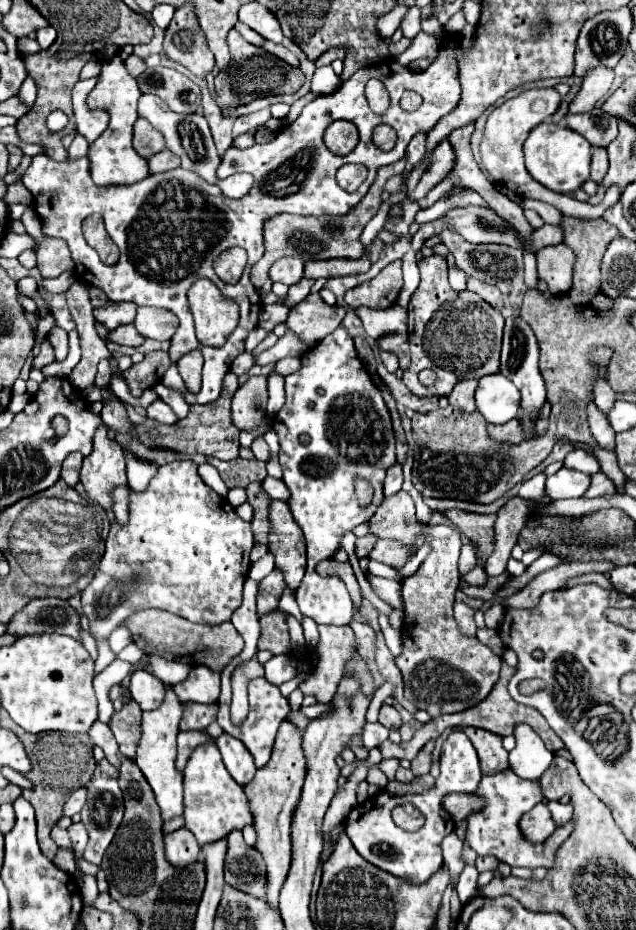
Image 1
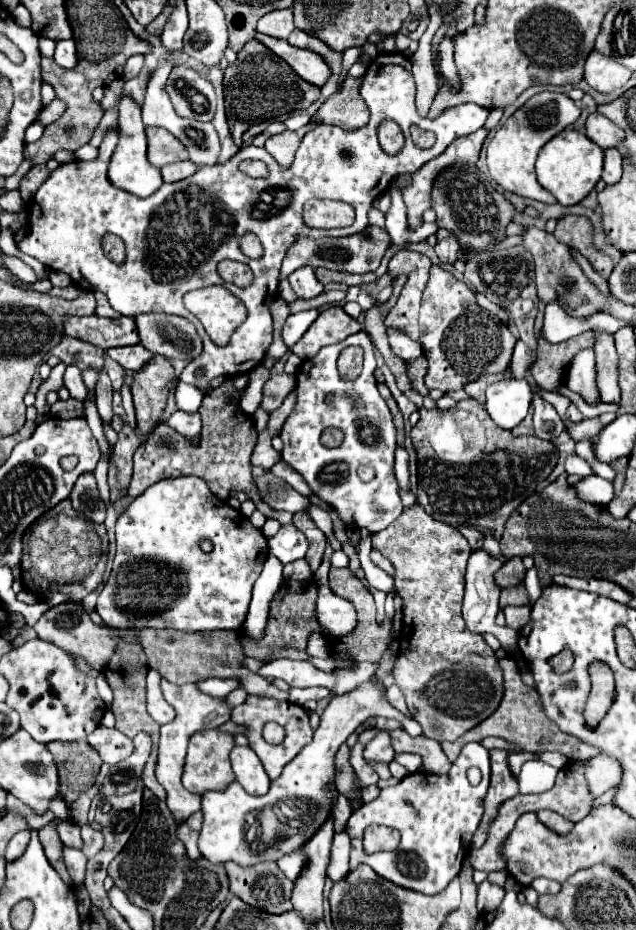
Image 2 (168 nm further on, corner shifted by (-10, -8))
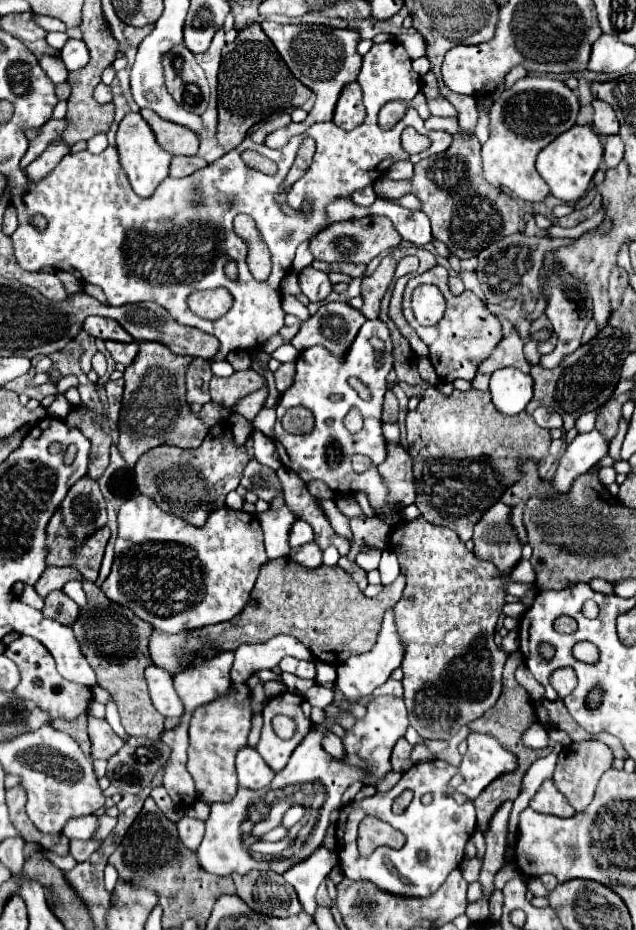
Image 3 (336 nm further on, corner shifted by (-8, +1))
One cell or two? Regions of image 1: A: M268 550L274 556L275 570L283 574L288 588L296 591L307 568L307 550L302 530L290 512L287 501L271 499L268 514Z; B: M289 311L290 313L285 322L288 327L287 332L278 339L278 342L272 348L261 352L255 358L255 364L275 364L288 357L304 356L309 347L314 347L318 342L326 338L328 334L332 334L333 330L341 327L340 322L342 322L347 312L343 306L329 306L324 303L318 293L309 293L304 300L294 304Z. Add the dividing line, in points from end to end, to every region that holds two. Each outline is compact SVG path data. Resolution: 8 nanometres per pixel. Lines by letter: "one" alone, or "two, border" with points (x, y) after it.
A: one
B: two, border (288, 329), (291, 329), (308, 347)

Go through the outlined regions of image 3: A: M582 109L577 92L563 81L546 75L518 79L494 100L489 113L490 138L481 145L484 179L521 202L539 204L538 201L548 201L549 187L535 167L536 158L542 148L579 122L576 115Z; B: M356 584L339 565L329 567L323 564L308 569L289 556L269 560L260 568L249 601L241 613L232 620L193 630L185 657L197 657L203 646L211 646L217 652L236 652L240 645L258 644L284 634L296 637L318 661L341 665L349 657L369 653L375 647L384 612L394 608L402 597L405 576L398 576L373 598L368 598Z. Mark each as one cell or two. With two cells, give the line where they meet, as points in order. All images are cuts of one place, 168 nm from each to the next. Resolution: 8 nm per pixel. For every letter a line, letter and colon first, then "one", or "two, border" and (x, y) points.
A: one
B: one

